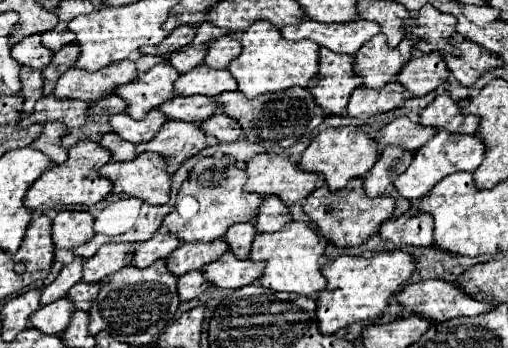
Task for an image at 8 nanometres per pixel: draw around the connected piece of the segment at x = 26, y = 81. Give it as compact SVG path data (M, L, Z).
M21 67L19 79L21 79L19 95L23 97L23 113L31 115L35 101L43 95L43 75L41 71L35 71L31 67Z

